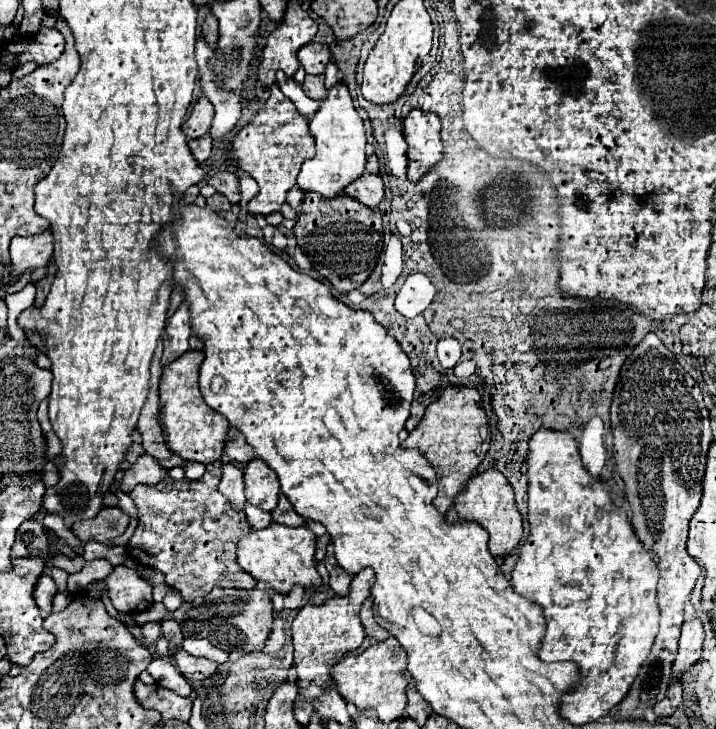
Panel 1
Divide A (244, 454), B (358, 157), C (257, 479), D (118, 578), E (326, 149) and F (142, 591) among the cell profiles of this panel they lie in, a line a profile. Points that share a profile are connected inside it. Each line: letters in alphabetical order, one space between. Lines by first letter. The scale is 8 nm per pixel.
A
B E
C
D F

